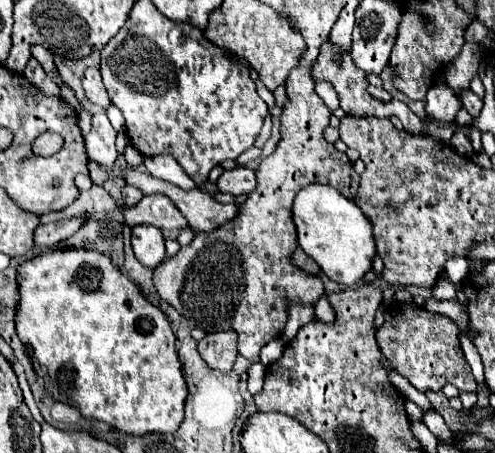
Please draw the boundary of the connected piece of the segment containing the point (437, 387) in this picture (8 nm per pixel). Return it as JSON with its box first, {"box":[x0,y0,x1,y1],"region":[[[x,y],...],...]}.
{"box":[377,303,477,391],"region":[[[393,303],[385,309],[385,323],[377,331],[377,343],[391,365],[419,391],[441,391],[447,383],[459,391],[477,391],[457,333],[457,323],[447,315],[429,313],[413,303]]]}

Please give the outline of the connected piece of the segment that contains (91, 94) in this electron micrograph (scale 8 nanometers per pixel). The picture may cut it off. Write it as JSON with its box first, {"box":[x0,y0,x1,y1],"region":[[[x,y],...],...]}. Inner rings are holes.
{"box":[81,67,111,109],"region":[[[89,67],[89,69],[83,73],[81,83],[83,83],[85,95],[87,95],[87,99],[89,99],[91,103],[101,105],[103,109],[107,109],[107,107],[111,105],[111,101],[109,101],[109,97],[107,97],[107,91],[105,91],[105,87],[103,87],[103,83],[101,83],[101,73],[99,73],[97,67]]]}

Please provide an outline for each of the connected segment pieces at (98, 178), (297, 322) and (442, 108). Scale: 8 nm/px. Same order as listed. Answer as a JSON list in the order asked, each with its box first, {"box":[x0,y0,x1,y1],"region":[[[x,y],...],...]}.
[{"box":[89,163,107,185],"region":[[[89,163],[89,175],[91,175],[91,181],[97,183],[97,185],[103,185],[107,181],[107,171],[103,167],[99,167],[97,163]]]},{"box":[283,303,315,341],"region":[[[289,303],[287,307],[287,325],[283,329],[283,341],[291,341],[301,327],[305,327],[307,323],[315,321],[315,307],[313,305],[299,305],[299,303]]]},{"box":[427,85,461,123],"region":[[[435,85],[427,91],[427,117],[441,123],[453,123],[459,109],[461,101],[453,95],[453,91],[447,85]]]}]

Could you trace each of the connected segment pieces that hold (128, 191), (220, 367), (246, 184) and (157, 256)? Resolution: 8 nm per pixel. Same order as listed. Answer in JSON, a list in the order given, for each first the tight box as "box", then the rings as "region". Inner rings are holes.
[{"box":[123,185,143,207],"region":[[[125,185],[123,187],[123,201],[125,201],[127,207],[137,205],[141,199],[143,199],[143,193],[137,187],[131,187],[131,185]]]},{"box":[199,331,237,373],"region":[[[221,331],[221,333],[205,335],[199,341],[199,353],[211,369],[229,373],[237,357],[237,333]]]},{"box":[217,167,255,197],"region":[[[237,167],[233,171],[223,171],[223,175],[217,179],[217,191],[237,197],[243,193],[251,193],[255,189],[255,183],[255,171],[247,167]]]},{"box":[131,225,165,269],"region":[[[135,225],[131,245],[137,261],[149,269],[155,269],[165,259],[163,233],[153,225]]]}]

